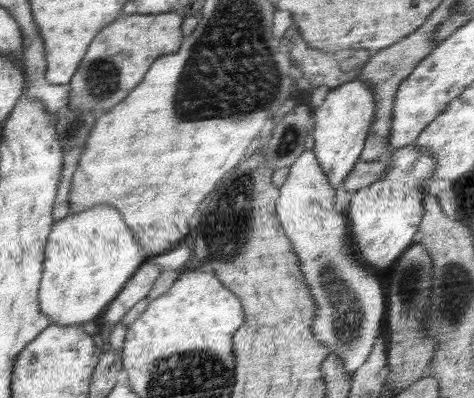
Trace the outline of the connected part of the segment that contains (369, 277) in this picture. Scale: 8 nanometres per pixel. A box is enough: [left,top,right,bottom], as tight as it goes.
[275,150,385,375]

